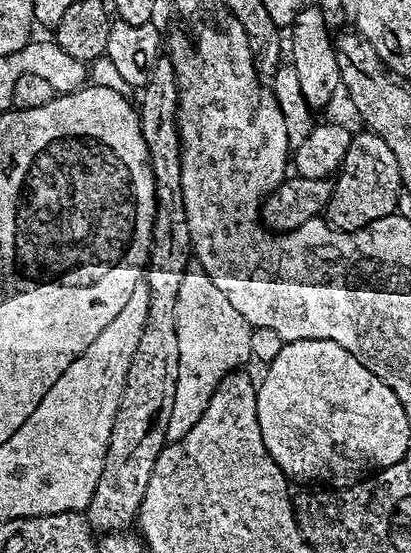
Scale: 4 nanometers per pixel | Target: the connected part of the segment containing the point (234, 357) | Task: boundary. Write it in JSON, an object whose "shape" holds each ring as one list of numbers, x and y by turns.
{"shape":[[188,269,181,277,181,287,177,289,177,349,179,368,177,369,177,393,173,397,173,410,167,430,168,443,178,443,193,425,197,417,209,405,209,397,217,385,231,371,238,371,243,362,251,359,251,324,233,309,233,304,225,298,225,293,213,285,211,278,202,269]]}

